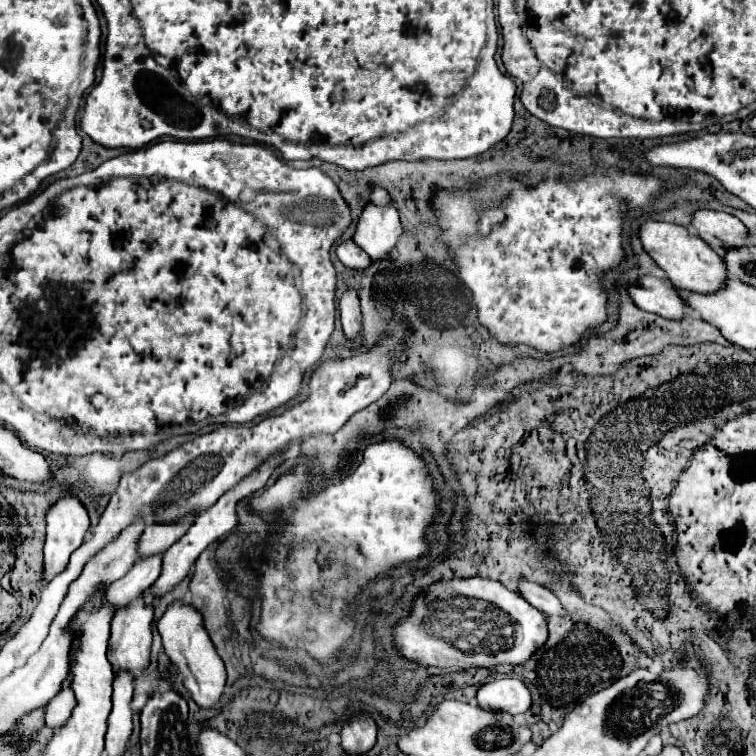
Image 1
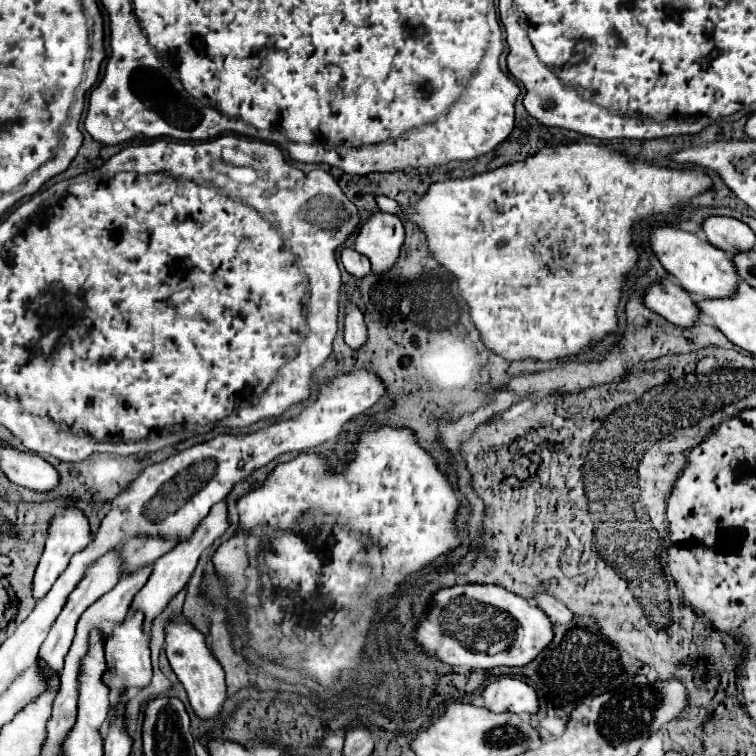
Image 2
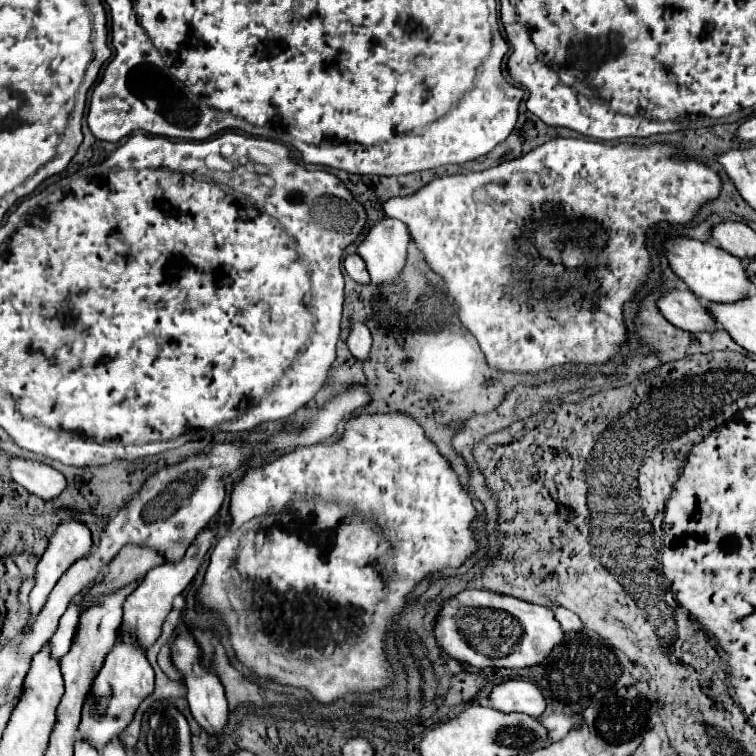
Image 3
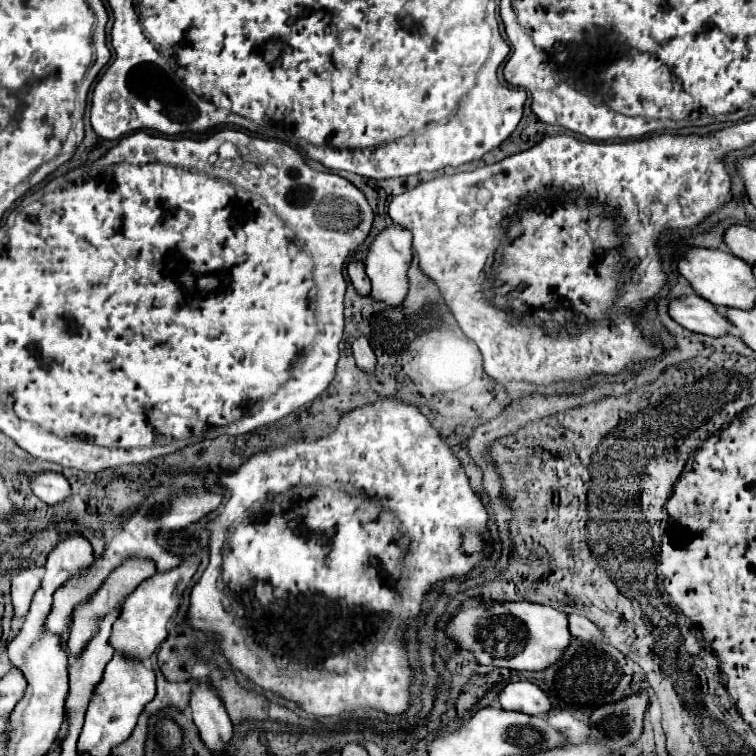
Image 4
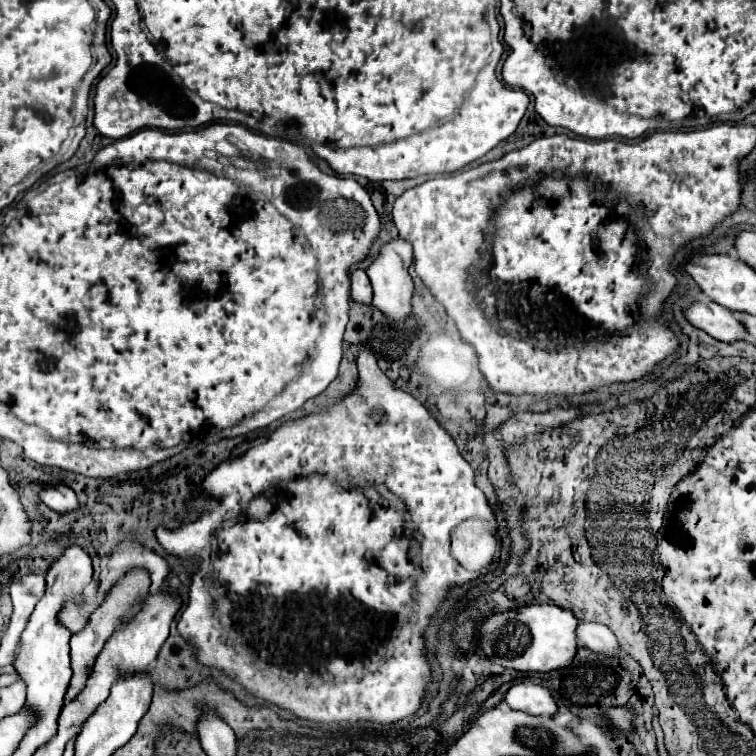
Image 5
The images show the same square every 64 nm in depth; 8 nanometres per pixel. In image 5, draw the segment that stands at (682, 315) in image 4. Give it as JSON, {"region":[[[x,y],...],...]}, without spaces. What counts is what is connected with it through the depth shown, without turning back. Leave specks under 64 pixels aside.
{"region":[[[696,302],[686,312],[686,318],[712,338],[722,342],[746,340],[746,328],[742,320],[728,308],[716,302]]]}

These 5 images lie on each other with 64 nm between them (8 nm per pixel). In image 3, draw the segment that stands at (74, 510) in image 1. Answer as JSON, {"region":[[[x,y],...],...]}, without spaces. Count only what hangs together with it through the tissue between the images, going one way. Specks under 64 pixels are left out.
{"region":[[[70,520],[70,522],[64,522],[64,524],[58,526],[58,530],[50,538],[50,544],[48,544],[42,560],[38,562],[38,568],[36,568],[36,586],[30,592],[30,622],[28,624],[32,624],[32,620],[42,612],[42,608],[44,608],[44,604],[48,600],[48,594],[52,592],[56,582],[62,578],[62,574],[76,560],[88,556],[90,548],[92,548],[92,538],[90,538],[90,530],[84,524],[78,524],[76,520]]]}

